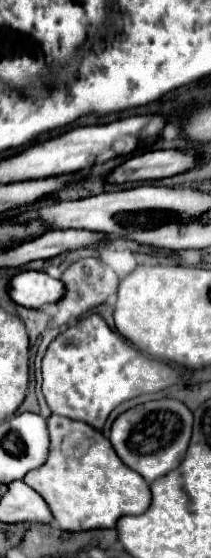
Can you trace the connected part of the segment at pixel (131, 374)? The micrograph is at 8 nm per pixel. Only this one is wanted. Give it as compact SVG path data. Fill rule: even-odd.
M92 315L50 343L42 361L42 377L42 391L52 413L86 421L100 431L114 407L138 395L156 393L174 385L178 371L136 351L124 337L114 333L100 315Z

